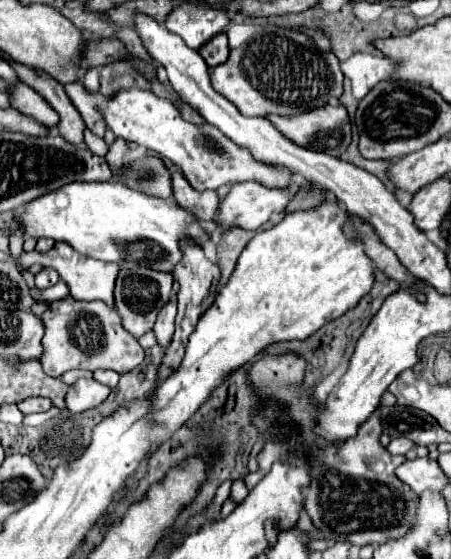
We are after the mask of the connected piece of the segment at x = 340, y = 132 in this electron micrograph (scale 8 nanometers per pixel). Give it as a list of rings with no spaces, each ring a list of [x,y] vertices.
[[[324,105],[324,107],[318,107],[316,111],[304,111],[304,115],[290,115],[290,117],[266,115],[266,119],[272,121],[276,125],[276,129],[286,139],[292,139],[292,143],[296,143],[300,147],[310,147],[314,151],[324,151],[332,157],[340,157],[346,151],[346,147],[350,145],[350,139],[352,139],[348,113],[342,105],[338,105],[338,107]]]

